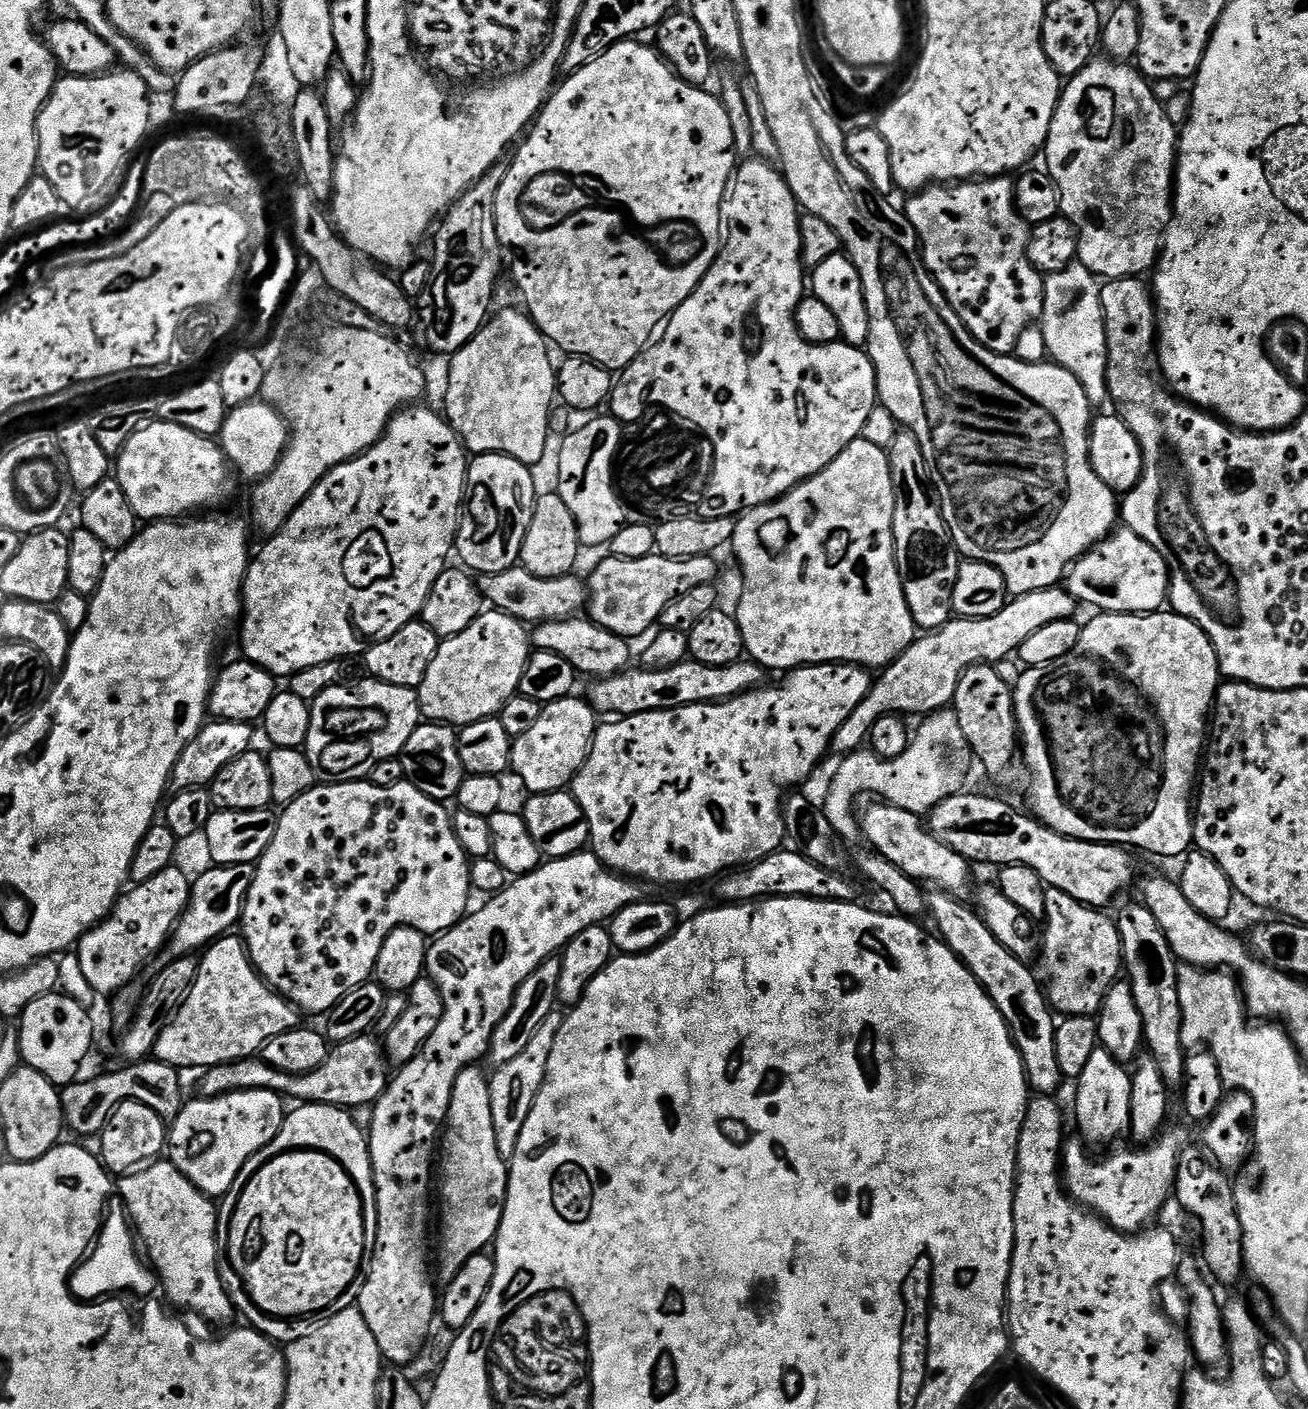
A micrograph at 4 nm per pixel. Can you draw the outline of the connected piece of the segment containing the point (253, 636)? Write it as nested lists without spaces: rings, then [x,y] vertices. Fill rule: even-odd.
[[[408,406],[393,416],[384,436],[372,448],[367,448],[360,456],[331,468],[314,486],[314,490],[290,514],[290,518],[275,536],[263,541],[260,553],[251,557],[248,572],[244,576],[242,593],[242,619],[239,621],[240,644],[244,647],[243,659],[259,668],[266,669],[271,676],[287,678],[298,670],[310,670],[310,666],[322,666],[322,662],[344,660],[348,656],[359,657],[368,651],[377,640],[390,638],[390,634],[398,634],[402,626],[413,623],[423,613],[426,598],[430,598],[430,590],[434,590],[434,582],[438,582],[438,574],[449,567],[448,555],[453,555],[456,547],[456,532],[460,528],[460,517],[466,507],[466,489],[468,487],[469,453],[460,436],[447,419],[439,411],[431,412],[421,406]]]

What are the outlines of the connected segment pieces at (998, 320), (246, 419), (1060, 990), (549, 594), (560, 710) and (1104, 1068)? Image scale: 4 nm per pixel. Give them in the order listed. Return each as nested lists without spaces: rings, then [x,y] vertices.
[[[1002,175],[991,178],[977,178],[967,182],[934,184],[921,188],[919,192],[909,195],[907,200],[908,205],[903,205],[902,211],[911,222],[912,229],[916,232],[916,239],[922,245],[924,266],[936,280],[936,284],[942,290],[944,297],[948,299],[948,304],[954,310],[954,314],[958,314],[958,318],[962,318],[966,330],[970,330],[970,334],[979,344],[986,346],[986,350],[996,352],[999,356],[1013,355],[1018,338],[1021,337],[1024,330],[1039,321],[1042,314],[1042,306],[1044,305],[1044,276],[1032,265],[1028,257],[1028,233],[1030,226],[1020,217],[1020,211],[1016,209],[1015,183],[1007,175]]]
[[[267,402],[244,404],[229,411],[218,437],[218,443],[229,465],[240,472],[249,482],[262,480],[269,476],[288,447],[290,429],[283,416]]]
[[[1048,888],[1044,897],[1044,920],[1048,929],[1042,932],[1042,960],[1044,956],[1049,1005],[1061,1017],[1095,1017],[1104,1005],[1109,986],[1116,983],[1122,972],[1120,935],[1115,919],[1087,904],[1080,904],[1057,888]]]
[[[523,566],[502,570],[498,574],[479,577],[480,595],[495,611],[505,612],[528,626],[545,624],[548,620],[571,620],[586,608],[586,584],[576,574],[558,578],[538,578]]]
[[[563,696],[560,700],[543,705],[533,728],[513,739],[510,768],[529,788],[529,793],[565,791],[586,762],[592,740],[596,737],[598,713],[587,699],[580,697],[579,700],[578,696]]]
[[[1097,1046],[1094,1054],[1090,1054],[1082,1074],[1074,1082],[1076,1088],[1076,1128],[1079,1139],[1085,1145],[1112,1144],[1120,1135],[1125,1135],[1130,1126],[1130,1086],[1132,1085],[1132,1073],[1123,1064],[1119,1064],[1104,1048]]]

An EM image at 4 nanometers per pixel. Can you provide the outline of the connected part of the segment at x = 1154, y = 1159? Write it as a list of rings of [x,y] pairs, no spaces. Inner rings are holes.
[[[1167,1132],[1147,1146],[1133,1147],[1133,1152],[1116,1152],[1105,1160],[1091,1160],[1089,1149],[1079,1139],[1069,1139],[1062,1148],[1064,1191],[1080,1207],[1108,1221],[1117,1232],[1145,1231],[1163,1210],[1164,1203],[1170,1200],[1176,1186],[1176,1160],[1180,1157],[1182,1143],[1174,1133]]]

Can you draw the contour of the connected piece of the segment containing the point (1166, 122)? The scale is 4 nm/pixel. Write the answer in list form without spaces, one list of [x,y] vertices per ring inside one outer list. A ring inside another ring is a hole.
[[[1093,58],[1088,65],[1082,69],[1078,74],[1074,74],[1070,79],[1063,85],[1062,91],[1060,93],[1060,101],[1058,106],[1054,110],[1054,118],[1050,122],[1050,134],[1048,135],[1048,140],[1044,143],[1042,149],[1042,160],[1045,160],[1048,165],[1046,165],[1046,171],[1050,178],[1054,178],[1054,182],[1058,186],[1058,194],[1060,195],[1060,215],[1064,219],[1068,220],[1076,231],[1076,254],[1079,263],[1085,264],[1088,269],[1091,270],[1098,278],[1103,278],[1105,281],[1110,280],[1123,280],[1125,276],[1139,277],[1140,272],[1151,273],[1155,269],[1156,261],[1160,259],[1160,253],[1166,243],[1166,233],[1168,231],[1168,223],[1172,220],[1172,197],[1174,195],[1174,181],[1176,179],[1176,154],[1178,151],[1178,128],[1171,124],[1170,120],[1166,116],[1166,110],[1164,109],[1164,104],[1155,100],[1154,94],[1151,93],[1152,85],[1149,83],[1145,77],[1141,76],[1139,71],[1131,63],[1121,62],[1119,60],[1109,60],[1107,58]]]

